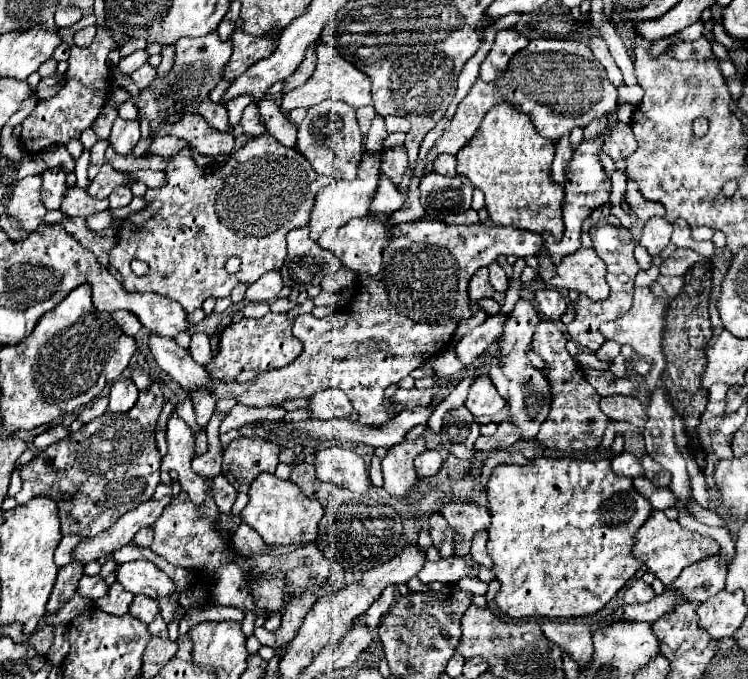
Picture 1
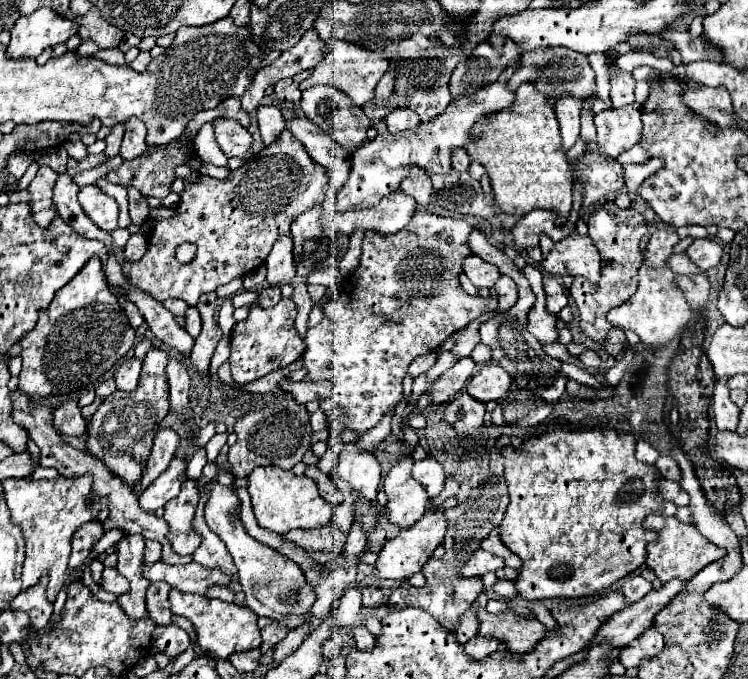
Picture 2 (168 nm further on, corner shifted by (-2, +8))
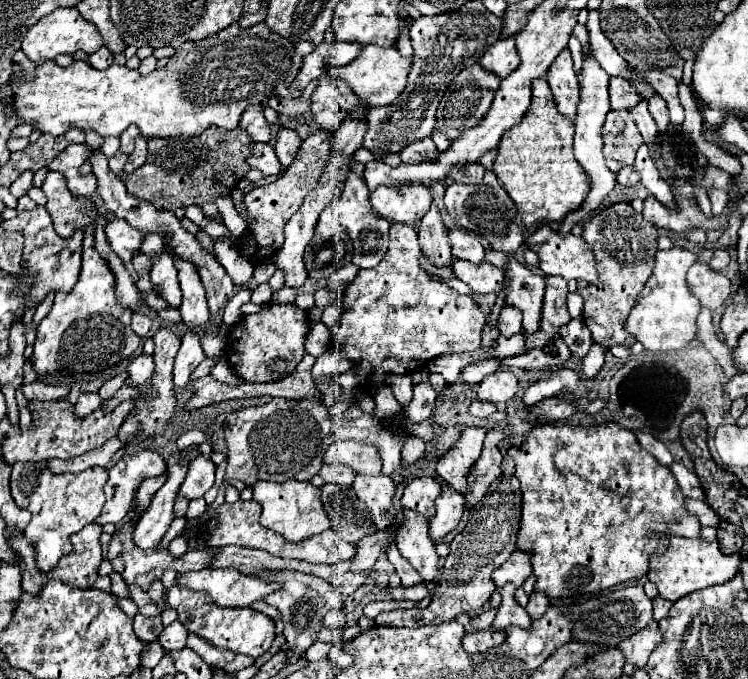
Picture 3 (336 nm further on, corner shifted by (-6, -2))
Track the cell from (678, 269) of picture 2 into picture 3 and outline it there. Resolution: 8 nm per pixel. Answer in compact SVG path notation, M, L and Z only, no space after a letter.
M693 264L687 272L687 284L699 302L711 310L721 308L731 294L729 278L721 272L713 272L707 264Z

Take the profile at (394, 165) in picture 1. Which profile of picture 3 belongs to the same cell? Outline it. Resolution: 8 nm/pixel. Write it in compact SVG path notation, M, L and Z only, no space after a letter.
M435 202L431 204L431 210L427 212L427 216L421 220L419 238L423 244L423 254L427 256L431 264L451 266L453 254L451 254L451 244L449 244L449 230L441 220L441 214Z

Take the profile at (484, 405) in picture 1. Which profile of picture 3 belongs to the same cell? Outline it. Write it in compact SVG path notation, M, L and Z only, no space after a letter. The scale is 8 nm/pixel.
M497 370L495 374L487 376L477 390L477 398L481 402L507 402L517 392L517 378L509 370Z

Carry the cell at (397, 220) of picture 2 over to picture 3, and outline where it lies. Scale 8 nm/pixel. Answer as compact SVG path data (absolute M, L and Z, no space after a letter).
M411 184L411 188L401 188L395 192L393 188L377 188L369 196L369 204L379 218L389 222L419 222L429 206L431 206L429 186L425 184Z

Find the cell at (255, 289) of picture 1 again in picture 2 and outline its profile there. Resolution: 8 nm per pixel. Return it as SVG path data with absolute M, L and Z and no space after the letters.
M279 238L271 248L271 254L265 260L267 266L267 284L289 284L295 276L293 262L293 238Z

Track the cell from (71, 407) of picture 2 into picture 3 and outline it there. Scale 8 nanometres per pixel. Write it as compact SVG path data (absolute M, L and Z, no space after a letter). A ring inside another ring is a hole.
M95 392L81 394L81 396L79 396L79 400L77 400L77 404L75 404L75 416L83 420L85 416L93 414L93 412L99 408L99 404L101 404L101 402L103 402L103 400L101 400L101 398L99 398L99 394L95 394ZM91 404L95 404L95 408L93 408Z

